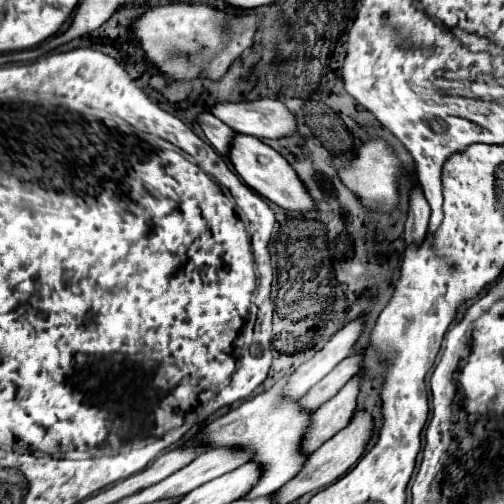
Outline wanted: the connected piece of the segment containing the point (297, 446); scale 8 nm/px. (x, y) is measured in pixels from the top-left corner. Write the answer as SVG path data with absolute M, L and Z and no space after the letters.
M287 377L277 381L271 389L243 401L237 409L231 409L227 415L215 419L209 423L201 433L197 433L193 439L203 439L213 449L223 445L235 445L235 447L249 447L255 451L253 461L261 463L263 469L263 481L255 485L255 489L245 497L259 497L267 493L275 493L279 487L283 487L295 473L299 473L307 463L307 453L303 451L303 435L309 431L313 421L313 411L309 413L299 405L299 399L287 401L283 395L283 385L287 385Z

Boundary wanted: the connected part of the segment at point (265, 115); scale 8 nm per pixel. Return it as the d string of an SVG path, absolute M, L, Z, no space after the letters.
M277 99L223 103L215 105L211 113L237 133L259 139L281 139L297 133L295 115Z

